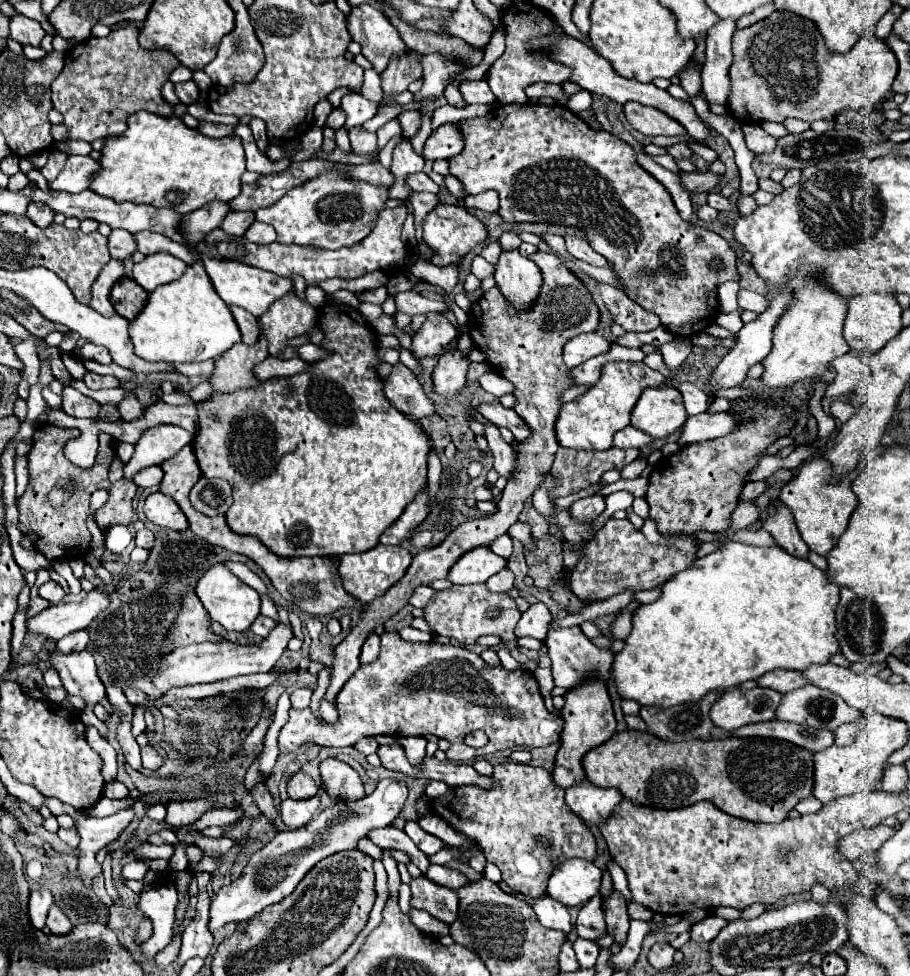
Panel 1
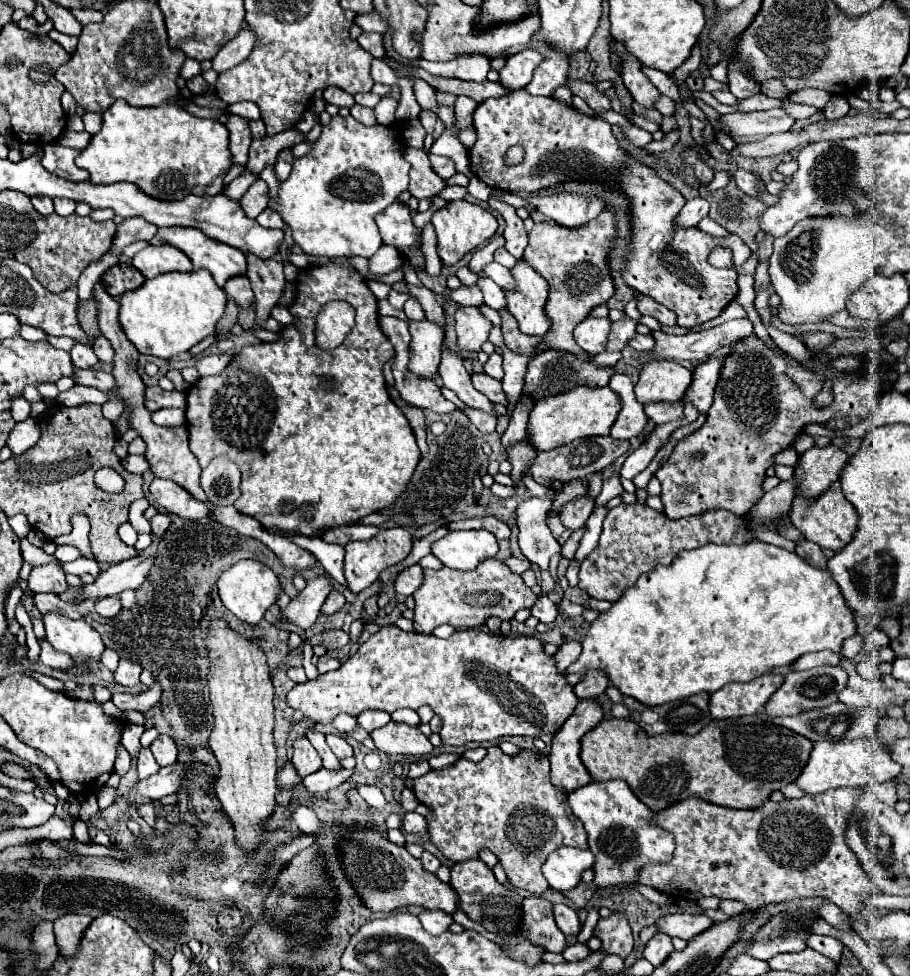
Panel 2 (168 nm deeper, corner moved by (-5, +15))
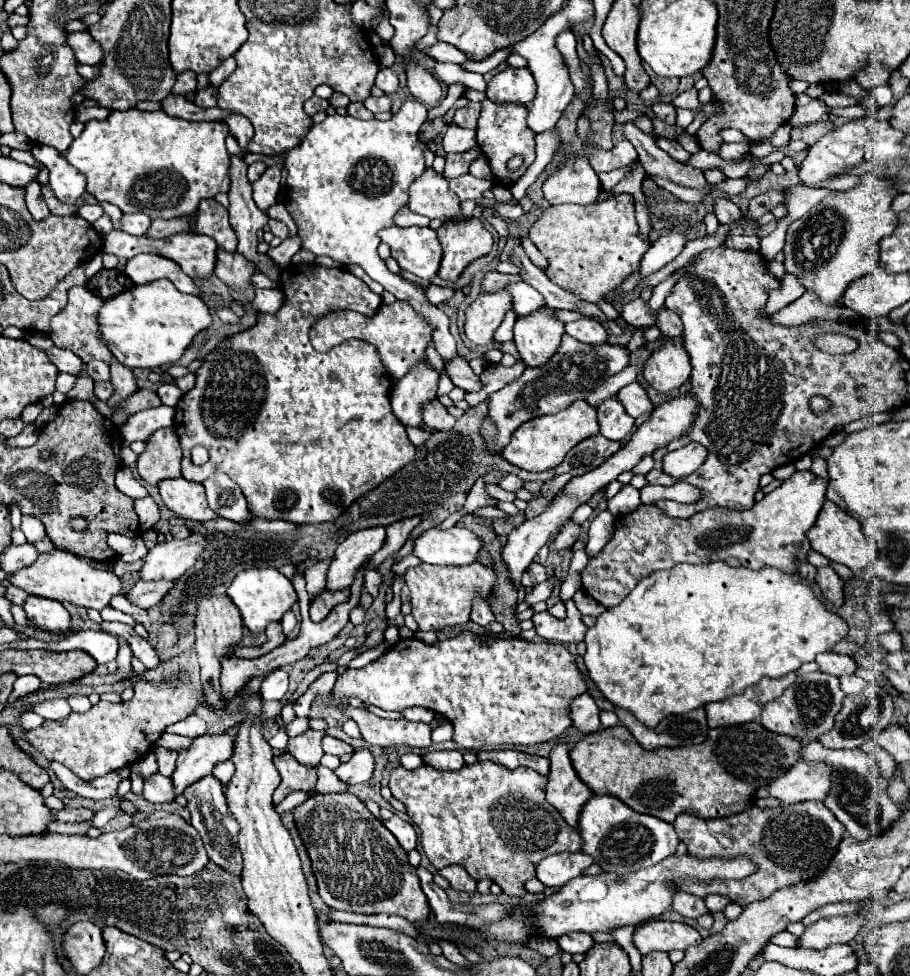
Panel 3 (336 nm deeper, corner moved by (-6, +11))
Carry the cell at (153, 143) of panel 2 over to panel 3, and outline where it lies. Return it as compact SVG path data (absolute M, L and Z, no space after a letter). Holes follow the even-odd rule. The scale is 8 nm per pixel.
M110 111L104 121L88 121L82 135L74 139L68 151L64 151L66 161L86 175L86 191L98 201L108 201L122 209L122 213L142 211L154 217L182 217L192 215L198 209L200 199L210 199L220 191L230 189L228 179L228 151L224 145L228 125L222 121L184 121L178 117L168 117L164 111Z

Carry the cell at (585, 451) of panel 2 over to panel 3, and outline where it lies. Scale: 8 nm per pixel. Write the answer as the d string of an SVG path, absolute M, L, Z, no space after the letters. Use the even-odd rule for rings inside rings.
M594 435L588 437L584 441L580 441L580 445L576 445L574 449L568 451L568 455L564 457L560 467L550 469L554 475L562 475L562 473L570 473L574 475L584 475L590 469L596 469L600 463L604 463L608 457L612 457L622 445L616 441L608 441L602 435Z

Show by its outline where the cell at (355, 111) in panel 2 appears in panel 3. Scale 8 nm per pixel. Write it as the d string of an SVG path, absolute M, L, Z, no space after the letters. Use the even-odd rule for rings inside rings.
M350 103L348 105L348 115L356 117L356 119L364 119L364 121L368 121L368 119L374 117L374 113L370 113L362 103Z

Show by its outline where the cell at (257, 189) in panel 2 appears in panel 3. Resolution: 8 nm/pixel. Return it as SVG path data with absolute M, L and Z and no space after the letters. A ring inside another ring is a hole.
M282 165L268 167L264 171L264 175L258 181L252 183L254 201L256 201L258 209L264 211L264 213L276 203L276 193L278 193L278 187L280 187L280 169L282 169Z

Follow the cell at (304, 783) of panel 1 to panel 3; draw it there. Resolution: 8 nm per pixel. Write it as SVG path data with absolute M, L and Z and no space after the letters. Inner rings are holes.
M306 731L304 735L298 735L298 737L292 737L288 741L288 753L292 757L296 757L302 765L306 767L316 767L324 755L322 751L322 737L324 737L324 731Z

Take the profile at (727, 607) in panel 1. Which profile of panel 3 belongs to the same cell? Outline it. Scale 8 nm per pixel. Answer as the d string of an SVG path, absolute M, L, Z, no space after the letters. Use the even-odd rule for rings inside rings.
M716 561L716 563L700 563L700 565L688 565L688 563L680 563L674 565L672 569L666 571L656 571L648 577L642 577L638 581L638 585L632 589L632 593L616 607L606 609L594 627L588 629L584 643L586 643L586 653L584 653L584 663L588 669L588 675L592 677L592 681L598 685L598 689L602 691L602 695L612 701L614 705L620 705L624 709L628 709L630 713L634 713L638 717L638 721L642 721L644 725L652 727L656 723L660 723L664 717L668 715L680 715L680 713L688 713L696 707L702 707L706 703L712 701L722 701L724 697L732 697L742 693L748 685L758 683L762 677L782 677L786 673L796 671L800 665L814 661L814 657L818 653L824 651L832 651L840 641L844 641L848 635L848 623L846 619L842 619L836 611L828 609L828 605L824 603L824 599L820 599L814 589L812 583L808 579L804 579L800 573L784 573L778 571L774 567L764 567L758 571L752 571L744 565L732 567L726 561Z

